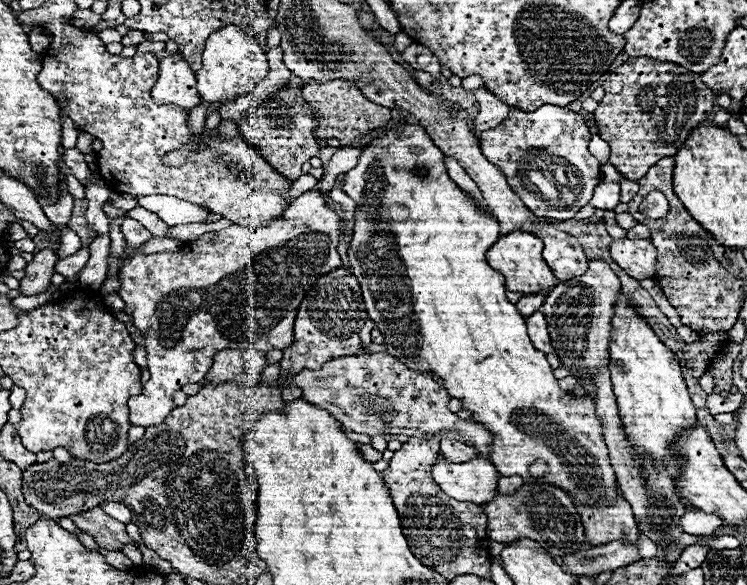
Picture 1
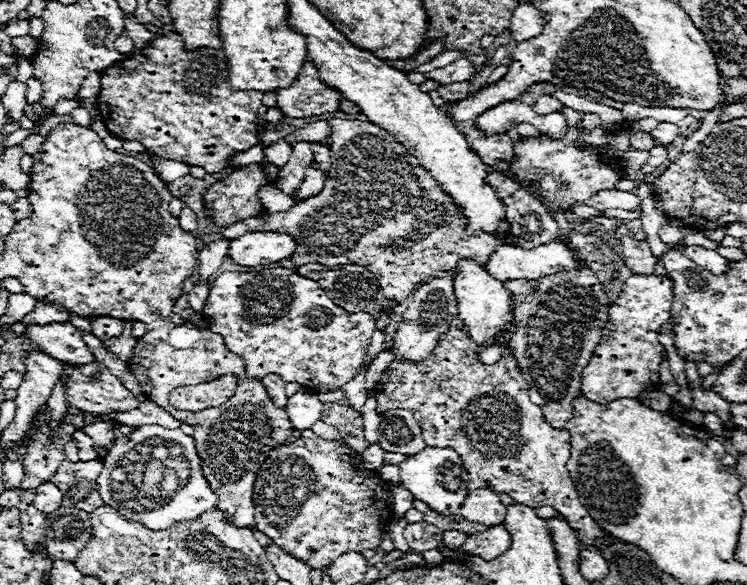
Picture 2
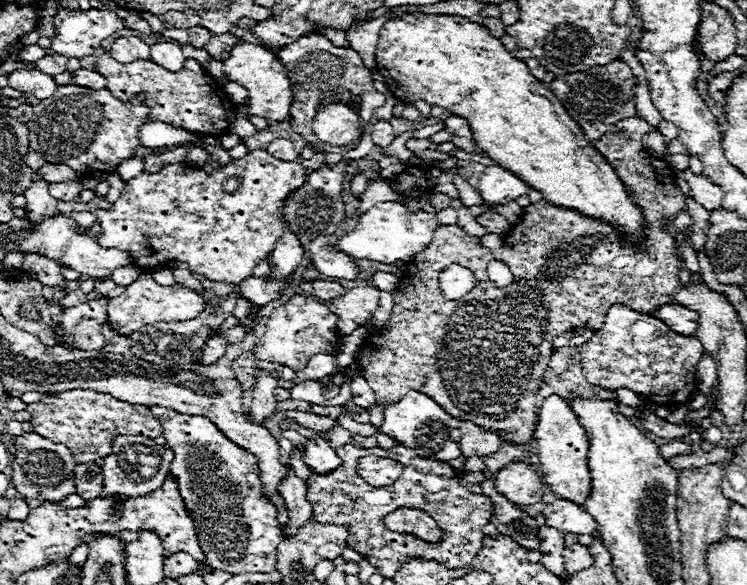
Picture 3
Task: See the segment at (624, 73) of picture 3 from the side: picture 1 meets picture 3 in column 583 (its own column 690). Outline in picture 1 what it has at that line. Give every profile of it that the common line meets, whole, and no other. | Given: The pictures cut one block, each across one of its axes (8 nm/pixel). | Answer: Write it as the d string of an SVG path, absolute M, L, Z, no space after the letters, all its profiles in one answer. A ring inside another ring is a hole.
M630 58L608 76L602 88L606 94L594 112L598 134L610 144L608 162L634 182L644 178L658 160L674 156L692 126L704 122L716 102L700 74L688 74L682 66L652 62L652 58Z

